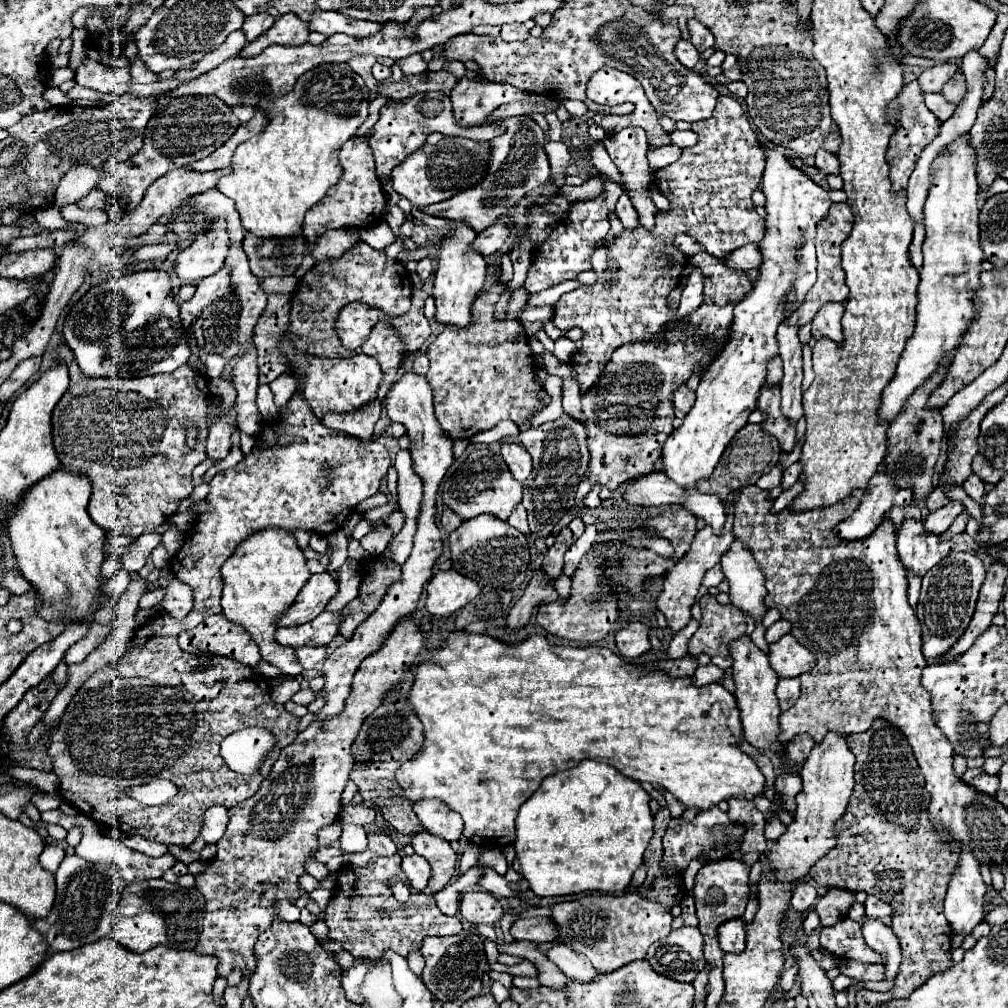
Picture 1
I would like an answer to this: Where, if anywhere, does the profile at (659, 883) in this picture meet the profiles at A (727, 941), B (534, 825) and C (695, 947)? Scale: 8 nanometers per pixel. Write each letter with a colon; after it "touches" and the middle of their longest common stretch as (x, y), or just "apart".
A: apart
B: touches (649, 840)
C: apart

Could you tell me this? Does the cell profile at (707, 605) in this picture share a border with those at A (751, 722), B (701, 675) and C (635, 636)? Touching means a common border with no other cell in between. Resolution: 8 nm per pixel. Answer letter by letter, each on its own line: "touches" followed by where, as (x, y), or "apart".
A: touches (729, 650)
B: touches (717, 666)
C: apart

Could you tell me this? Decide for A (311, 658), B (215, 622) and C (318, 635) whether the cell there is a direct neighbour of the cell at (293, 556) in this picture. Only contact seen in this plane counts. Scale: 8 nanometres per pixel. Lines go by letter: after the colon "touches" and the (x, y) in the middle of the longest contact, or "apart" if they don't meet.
A: touches (298, 660)
B: touches (244, 630)
C: touches (280, 643)

